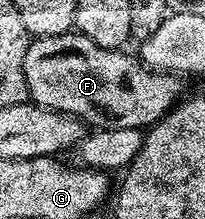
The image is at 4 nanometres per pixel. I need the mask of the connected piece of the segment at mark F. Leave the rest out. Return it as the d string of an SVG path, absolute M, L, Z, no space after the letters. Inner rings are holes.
M79 33L33 38L24 62L28 99L81 119L92 129L147 129L180 102L185 80L179 75L149 71L135 54L126 52L108 51Z

